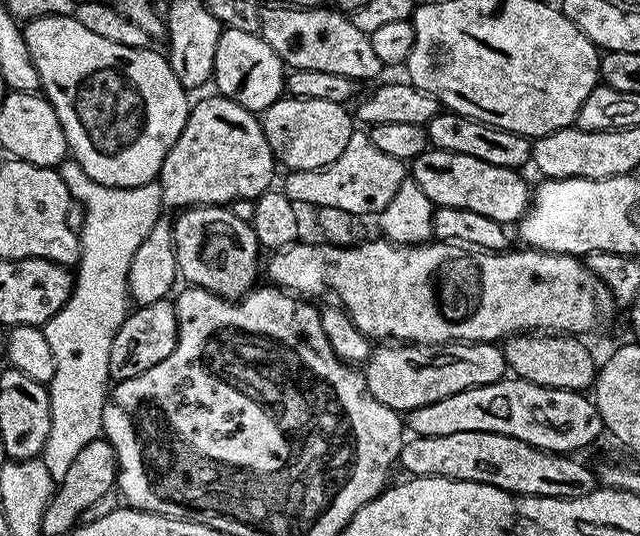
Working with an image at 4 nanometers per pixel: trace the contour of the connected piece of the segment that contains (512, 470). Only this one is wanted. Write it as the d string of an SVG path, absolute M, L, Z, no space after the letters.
M459 431L455 435L410 436L401 449L399 465L406 469L406 474L414 477L446 477L452 481L474 481L499 487L508 493L518 493L520 497L582 497L598 488L599 478L593 469L589 470L583 462L576 461L575 458L573 455L537 449L525 441L507 435L483 431Z

